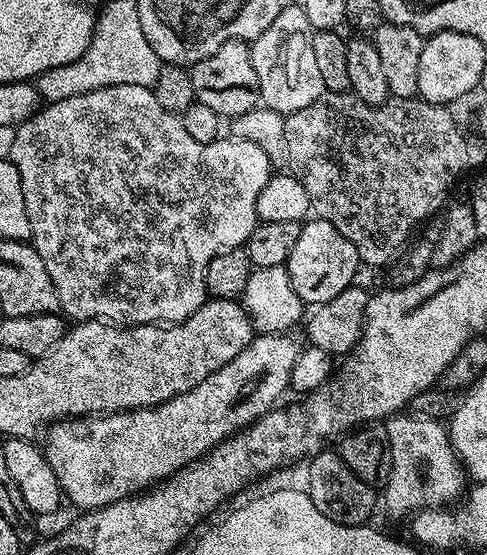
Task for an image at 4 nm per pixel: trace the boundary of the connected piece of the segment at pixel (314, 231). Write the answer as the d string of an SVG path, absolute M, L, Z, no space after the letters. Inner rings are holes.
M311 219L303 225L301 235L297 235L297 243L289 254L286 267L293 291L297 291L304 306L318 307L329 303L329 299L337 299L341 291L352 285L351 280L360 264L357 247L353 247L353 243L349 243L333 223Z

